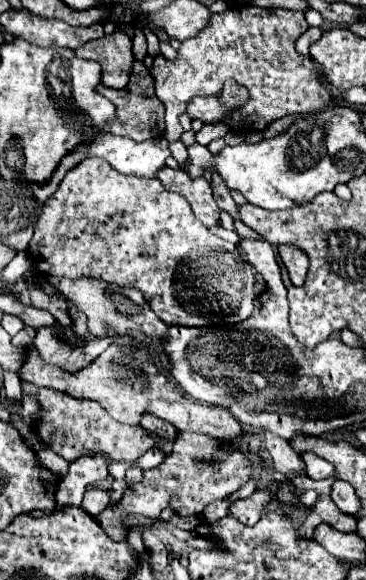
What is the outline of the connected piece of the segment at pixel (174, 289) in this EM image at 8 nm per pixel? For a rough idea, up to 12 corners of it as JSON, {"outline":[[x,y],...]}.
{"outline":[[88,157],[42,205],[40,273],[236,325],[254,269],[158,179]]}

